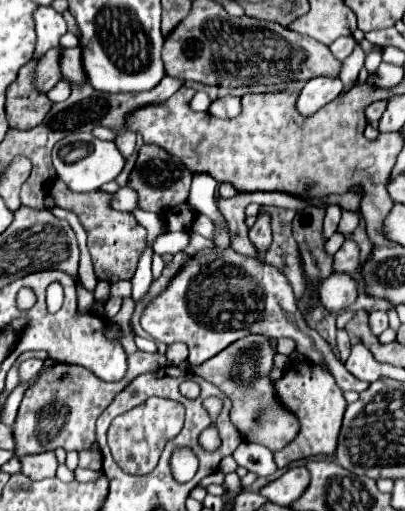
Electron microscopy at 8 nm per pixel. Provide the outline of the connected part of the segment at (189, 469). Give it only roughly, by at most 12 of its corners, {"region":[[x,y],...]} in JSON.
{"region":[[189,448],[174,451],[170,466],[174,481],[196,475],[198,459]]}

